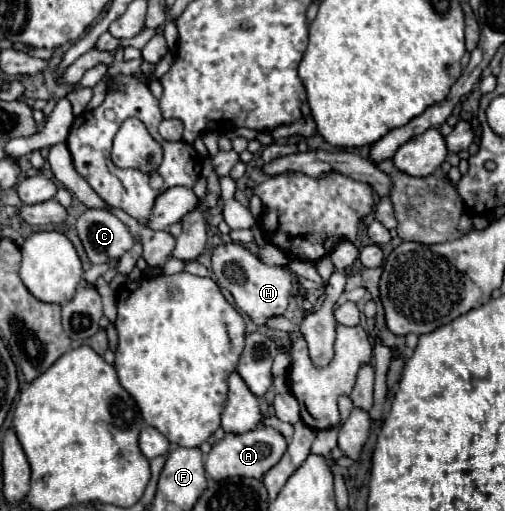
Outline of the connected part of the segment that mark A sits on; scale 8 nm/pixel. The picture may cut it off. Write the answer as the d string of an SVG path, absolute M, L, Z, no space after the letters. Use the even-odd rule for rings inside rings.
M259 425L257 429L253 429L245 435L225 435L223 441L213 445L211 453L207 455L205 469L207 469L207 475L213 481L221 481L221 479L227 479L227 477L261 479L281 459L285 449L287 449L287 441L279 431Z

